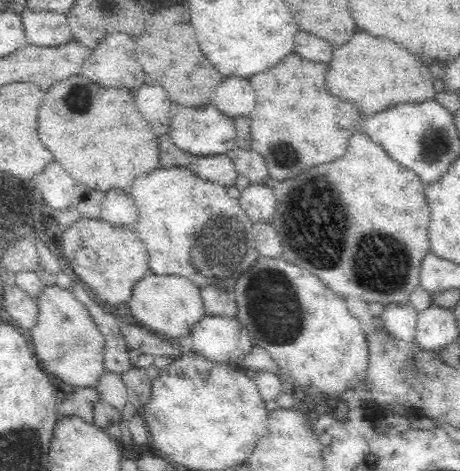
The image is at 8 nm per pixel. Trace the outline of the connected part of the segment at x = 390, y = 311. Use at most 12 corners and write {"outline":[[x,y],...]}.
{"outline":[[386,303],[382,329],[396,340],[416,343],[418,311]]}

